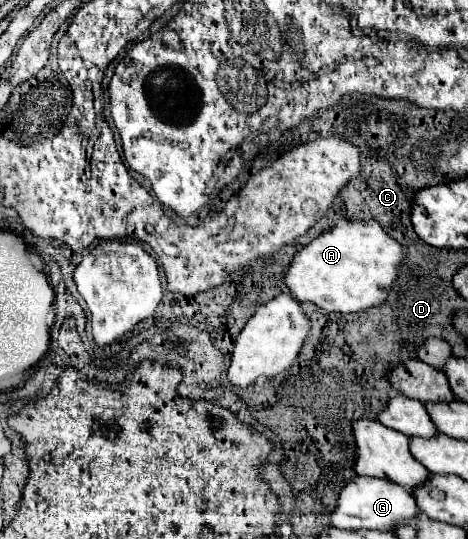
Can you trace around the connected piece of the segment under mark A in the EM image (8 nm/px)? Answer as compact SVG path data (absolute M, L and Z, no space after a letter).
M340 217L334 227L324 229L316 239L304 245L282 281L298 301L308 301L326 313L358 313L380 305L400 275L404 247L390 239L376 221L350 221Z

